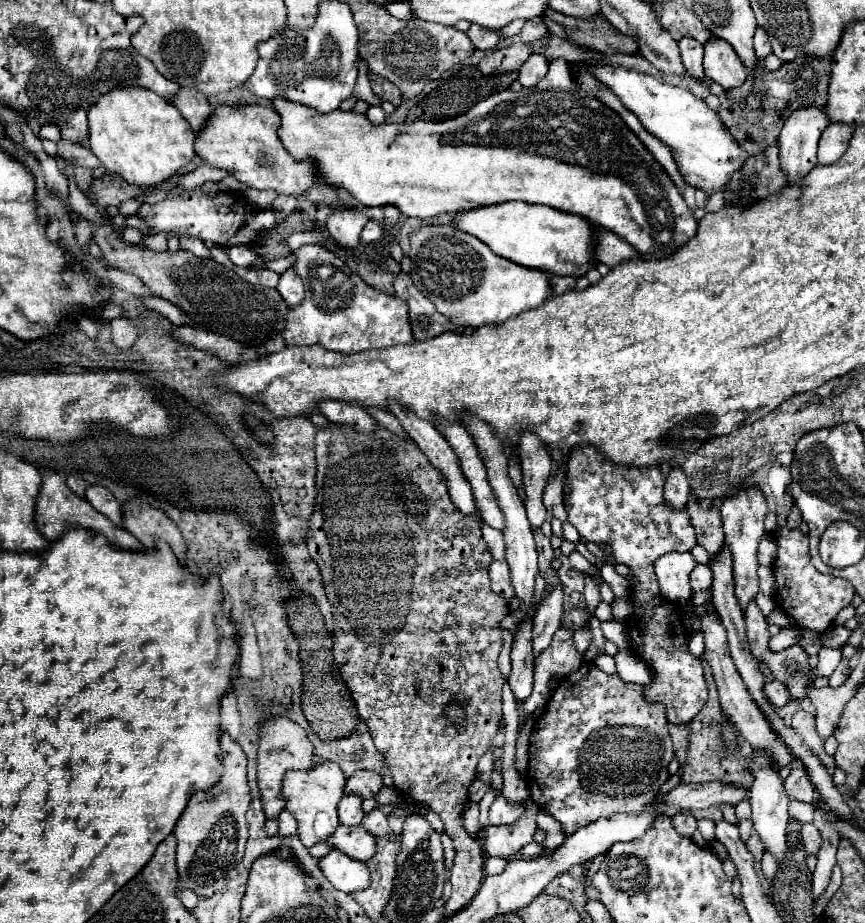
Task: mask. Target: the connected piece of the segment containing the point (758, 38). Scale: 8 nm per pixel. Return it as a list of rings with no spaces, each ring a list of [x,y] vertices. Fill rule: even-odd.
[[[756,28],[756,34],[754,34],[754,50],[756,50],[756,56],[762,60],[762,58],[766,58],[770,52],[772,52],[772,48],[770,48],[770,40],[768,40],[768,34],[766,34],[766,30],[764,28]]]

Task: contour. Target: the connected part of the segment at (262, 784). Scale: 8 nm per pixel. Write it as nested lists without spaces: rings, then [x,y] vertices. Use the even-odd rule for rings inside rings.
[[[272,720],[272,724],[268,724],[268,732],[264,732],[264,740],[260,742],[260,760],[258,760],[258,788],[260,788],[260,794],[262,794],[262,806],[264,806],[264,812],[266,812],[266,818],[276,818],[282,810],[284,810],[284,798],[280,796],[282,792],[282,780],[284,780],[284,774],[288,770],[308,770],[316,764],[316,758],[314,758],[314,746],[310,742],[310,738],[306,738],[304,734],[304,728],[300,728],[298,724],[292,724],[292,720]]]

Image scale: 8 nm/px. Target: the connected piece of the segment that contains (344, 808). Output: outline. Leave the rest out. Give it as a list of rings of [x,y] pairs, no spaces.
[[[348,794],[340,800],[338,804],[338,816],[340,816],[340,824],[344,826],[358,826],[364,818],[362,812],[362,798],[358,794]]]

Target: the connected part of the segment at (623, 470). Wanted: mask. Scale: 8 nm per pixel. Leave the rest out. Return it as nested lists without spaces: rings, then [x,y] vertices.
[[[582,446],[574,448],[570,452],[568,460],[568,496],[564,500],[568,522],[580,532],[580,536],[588,542],[602,544],[606,542],[616,556],[618,564],[626,564],[630,568],[630,584],[632,584],[632,602],[634,602],[634,614],[626,624],[626,632],[630,638],[632,650],[652,668],[652,682],[644,686],[642,696],[648,704],[664,704],[666,708],[666,720],[670,724],[688,724],[694,720],[694,716],[704,708],[708,700],[708,686],[704,680],[702,662],[690,654],[688,650],[688,634],[684,626],[678,620],[678,614],[674,606],[662,598],[658,588],[658,578],[654,574],[654,562],[668,552],[690,552],[696,546],[696,532],[692,528],[692,522],[688,518],[688,512],[670,508],[664,502],[664,476],[658,466],[622,466],[608,460],[598,448],[594,446]]]

